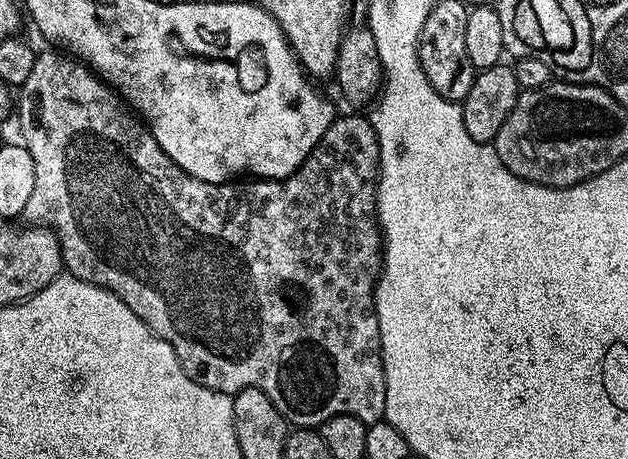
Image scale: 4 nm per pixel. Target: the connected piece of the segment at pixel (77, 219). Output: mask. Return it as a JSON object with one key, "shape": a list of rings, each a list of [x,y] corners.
{"shape":[[[40,52],[36,56],[33,63],[33,71],[29,71],[25,83],[18,90],[17,113],[19,109],[19,129],[23,132],[21,141],[22,144],[26,145],[29,155],[33,155],[33,175],[35,176],[33,179],[33,195],[29,195],[29,203],[25,207],[22,216],[26,220],[31,220],[28,222],[35,227],[46,226],[48,224],[47,220],[51,220],[49,225],[55,234],[55,238],[59,241],[64,270],[70,276],[82,281],[88,281],[94,285],[101,285],[113,295],[120,297],[125,303],[125,307],[129,307],[129,311],[133,311],[137,315],[137,319],[144,321],[151,328],[151,332],[155,336],[160,337],[162,341],[170,343],[177,355],[177,359],[181,363],[181,367],[185,371],[185,375],[189,375],[189,379],[193,379],[213,391],[230,393],[232,395],[239,393],[242,389],[250,389],[252,387],[265,391],[265,395],[269,395],[269,399],[273,403],[273,407],[277,407],[277,411],[281,411],[283,418],[295,427],[318,427],[323,424],[325,419],[333,419],[333,415],[353,415],[357,419],[368,423],[384,420],[385,371],[383,370],[383,360],[379,354],[379,324],[375,314],[375,283],[379,280],[379,266],[383,263],[383,238],[379,232],[379,223],[375,215],[375,187],[379,176],[379,144],[377,143],[377,135],[373,131],[370,120],[366,116],[336,116],[335,122],[327,128],[325,135],[321,135],[317,147],[313,147],[311,154],[303,160],[301,168],[295,173],[290,173],[288,177],[282,179],[239,179],[234,183],[224,183],[221,185],[205,183],[201,179],[189,175],[181,167],[177,167],[177,163],[173,163],[173,159],[169,159],[169,155],[165,155],[165,151],[161,151],[157,139],[153,139],[153,135],[147,130],[142,120],[134,112],[128,111],[125,108],[124,102],[104,82],[100,81],[86,65],[72,59],[70,56],[60,55],[58,52],[55,53]]]}

